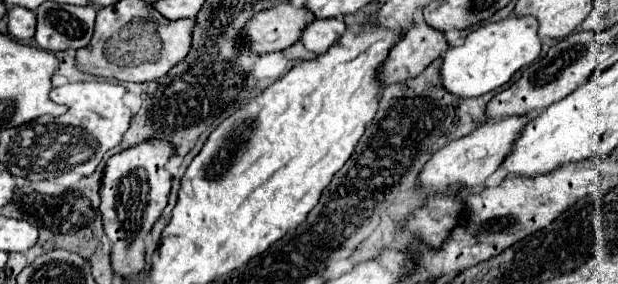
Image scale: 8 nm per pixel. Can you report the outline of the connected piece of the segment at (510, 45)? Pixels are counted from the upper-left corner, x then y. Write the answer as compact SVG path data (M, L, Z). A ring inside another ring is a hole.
M509 16L503 22L491 22L473 30L465 38L465 44L449 48L443 54L443 64L441 64L443 88L457 98L475 98L507 84L519 68L529 66L537 60L541 52L541 40L537 30L539 24L535 24L531 16L529 18Z

